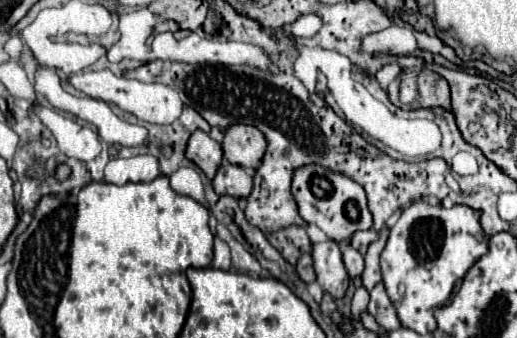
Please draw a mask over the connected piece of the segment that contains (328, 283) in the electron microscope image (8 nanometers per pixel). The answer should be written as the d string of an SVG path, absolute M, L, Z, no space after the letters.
M331 239L323 243L311 243L311 255L317 283L321 285L321 289L331 293L335 299L341 299L349 285L349 275L341 259L339 243Z

